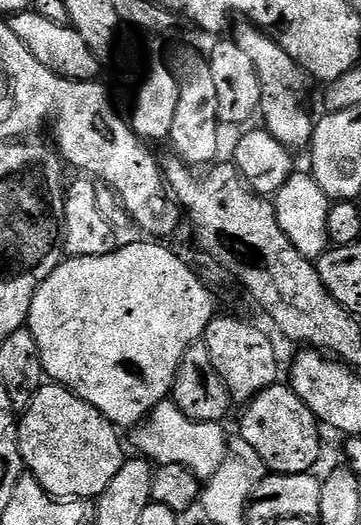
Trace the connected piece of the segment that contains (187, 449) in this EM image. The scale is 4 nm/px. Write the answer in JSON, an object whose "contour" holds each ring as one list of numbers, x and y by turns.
{"contour":[[166,398,147,416,142,423,131,428,132,443,143,458,156,465,182,465,188,467,201,481,207,481,217,472,226,455,229,436,218,423,194,421]]}

